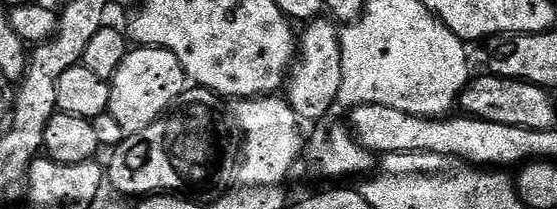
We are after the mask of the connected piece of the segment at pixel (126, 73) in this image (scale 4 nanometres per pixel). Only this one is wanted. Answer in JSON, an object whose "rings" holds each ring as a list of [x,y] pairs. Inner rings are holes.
{"rings":[[[158,46],[133,48],[123,64],[119,64],[111,80],[111,100],[107,112],[119,120],[119,128],[123,128],[126,134],[134,134],[162,117],[176,103],[186,86],[185,69],[171,52]]]}

